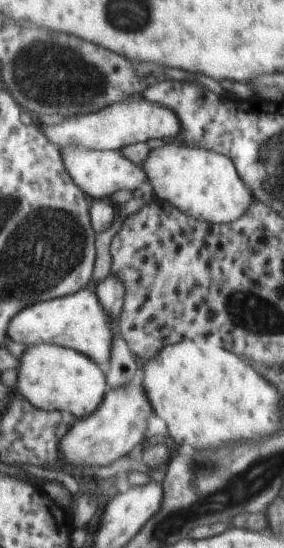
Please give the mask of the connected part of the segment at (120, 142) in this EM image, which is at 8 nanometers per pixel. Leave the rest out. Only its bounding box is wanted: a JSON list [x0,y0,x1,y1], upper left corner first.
[36,98,182,151]

